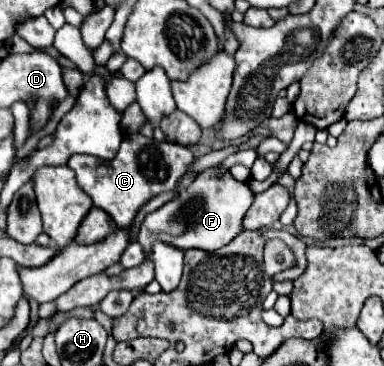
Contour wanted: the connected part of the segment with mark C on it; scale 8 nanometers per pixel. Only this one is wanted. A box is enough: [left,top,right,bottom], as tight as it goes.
[68,133,194,229]

